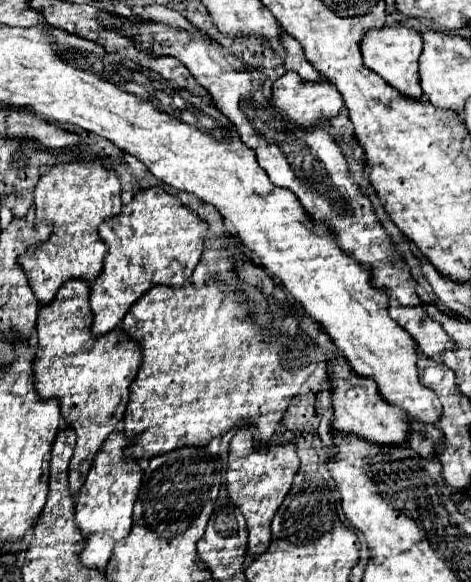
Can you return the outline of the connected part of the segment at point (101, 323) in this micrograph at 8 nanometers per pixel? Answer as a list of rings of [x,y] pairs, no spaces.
[[[148,187],[140,193],[134,195],[134,199],[122,207],[120,215],[106,219],[98,233],[100,239],[106,243],[108,253],[104,259],[104,269],[100,273],[100,277],[90,285],[90,307],[94,313],[94,321],[92,321],[92,335],[94,337],[102,337],[110,331],[114,331],[118,327],[118,323],[124,319],[126,311],[152,287],[156,285],[166,285],[166,287],[184,287],[190,281],[190,275],[194,271],[194,267],[198,265],[200,253],[204,249],[204,237],[206,237],[208,225],[196,217],[190,209],[186,209],[176,197],[168,195],[162,187]]]

